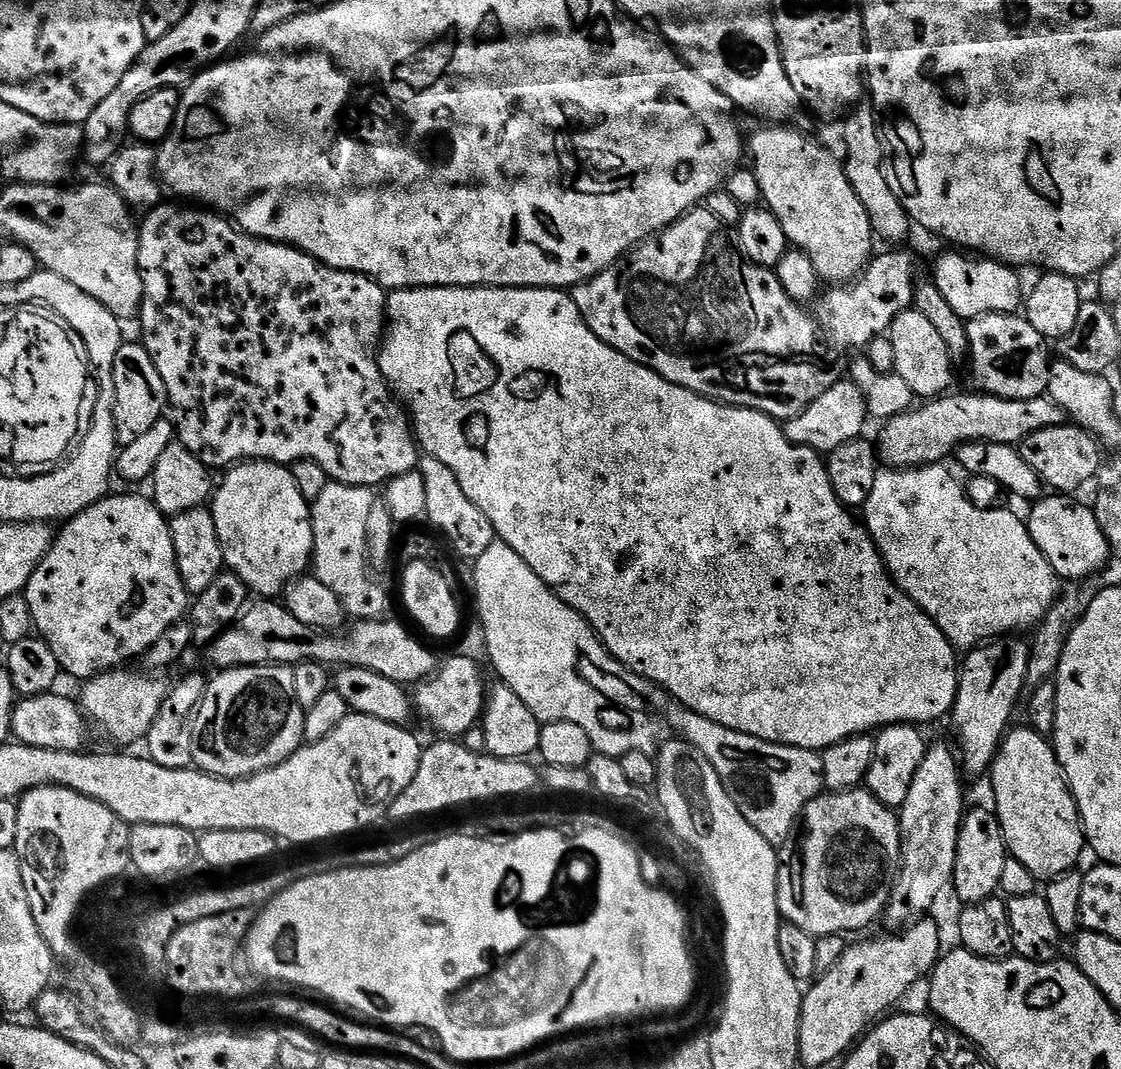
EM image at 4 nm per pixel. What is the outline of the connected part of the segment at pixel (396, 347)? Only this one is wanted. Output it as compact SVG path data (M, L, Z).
M401 288L388 296L386 320L390 327L382 341L380 369L389 388L406 405L414 425L414 435L422 445L423 451L438 458L438 462L444 463L445 466L450 466L450 470L454 470L454 478L458 478L462 490L466 490L466 496L480 507L486 518L490 518L497 537L510 545L523 558L526 566L530 566L530 570L534 570L534 574L538 574L538 578L542 578L542 582L546 582L546 586L560 599L566 601L574 611L581 612L588 619L588 625L600 635L600 640L608 648L608 653L618 662L625 664L634 674L646 678L657 688L664 689L676 703L683 704L689 712L697 712L699 716L710 718L735 732L750 734L771 744L785 744L791 748L823 750L831 744L848 740L851 736L875 733L888 724L925 726L924 724L930 723L931 720L940 720L943 716L945 719L951 713L956 705L960 685L957 649L953 648L938 625L892 581L892 575L885 568L872 535L857 517L856 520L852 517L855 515L845 508L844 503L838 498L825 457L812 448L791 444L783 427L771 416L753 408L737 408L735 404L722 404L719 400L697 396L696 393L662 378L646 365L626 358L626 354L602 342L602 338L598 338L598 334L594 334L594 330L586 326L571 295L558 288Z

